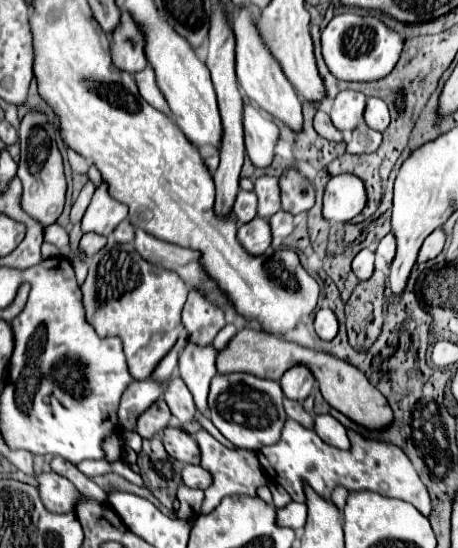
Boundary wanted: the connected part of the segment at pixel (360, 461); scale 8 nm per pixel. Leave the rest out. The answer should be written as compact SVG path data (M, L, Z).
M287 419L281 431L281 439L275 445L261 447L257 451L257 457L259 457L261 467L267 473L267 479L269 481L275 479L277 485L281 485L291 495L293 501L299 501L299 503L305 501L303 481L307 481L325 499L331 497L331 491L335 485L343 485L349 491L367 489L367 491L375 491L385 497L403 499L411 503L413 507L417 507L423 515L429 515L431 511L429 493L425 485L421 483L415 467L411 465L411 461L399 447L393 447L381 441L363 439L355 431L349 431L349 439L351 439L351 449L339 451L331 445L325 445L315 431L309 431L301 427L299 423Z

